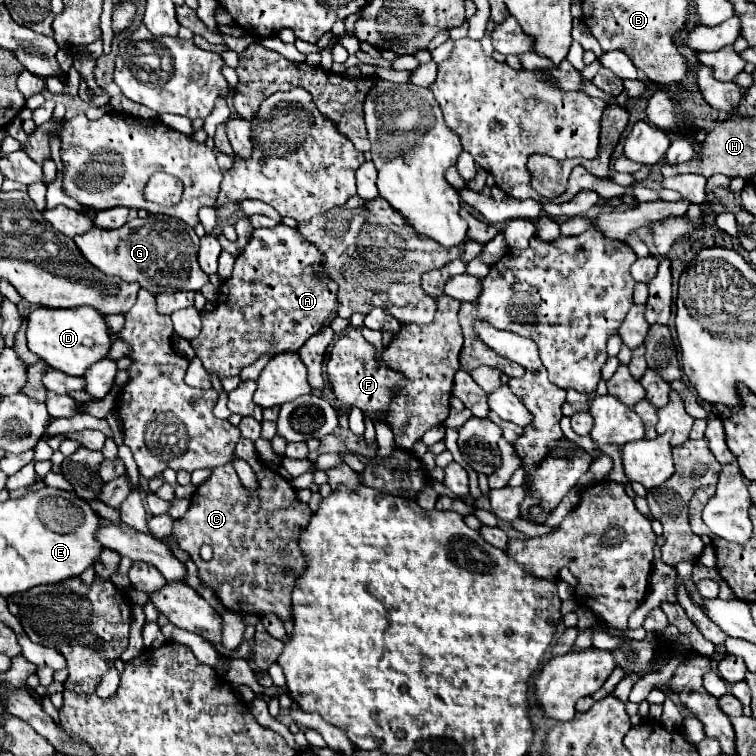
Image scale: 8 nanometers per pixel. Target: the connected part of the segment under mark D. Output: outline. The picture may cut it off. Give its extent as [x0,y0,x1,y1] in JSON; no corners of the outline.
[25,308,109,376]

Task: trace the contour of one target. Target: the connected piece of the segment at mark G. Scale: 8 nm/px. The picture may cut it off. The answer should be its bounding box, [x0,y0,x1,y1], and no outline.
[77,216,209,294]

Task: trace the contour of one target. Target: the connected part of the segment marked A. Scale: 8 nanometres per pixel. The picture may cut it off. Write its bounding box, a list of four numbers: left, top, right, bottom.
[191,224,339,380]

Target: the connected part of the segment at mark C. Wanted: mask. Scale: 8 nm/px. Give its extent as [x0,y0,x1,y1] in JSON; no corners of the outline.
[171,440,311,622]

